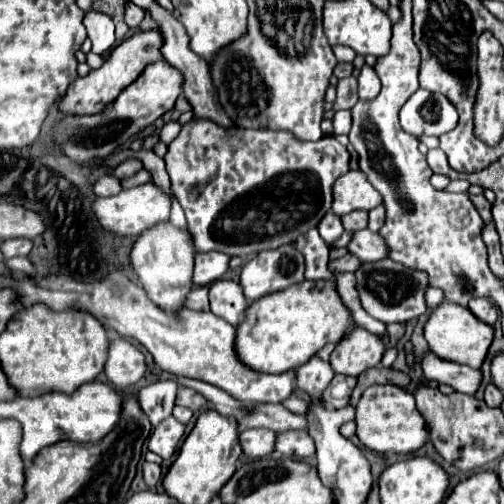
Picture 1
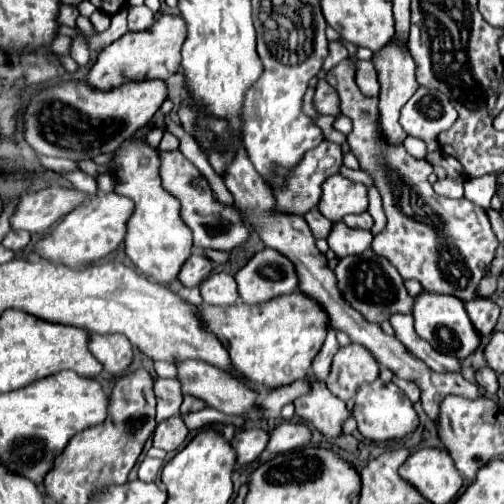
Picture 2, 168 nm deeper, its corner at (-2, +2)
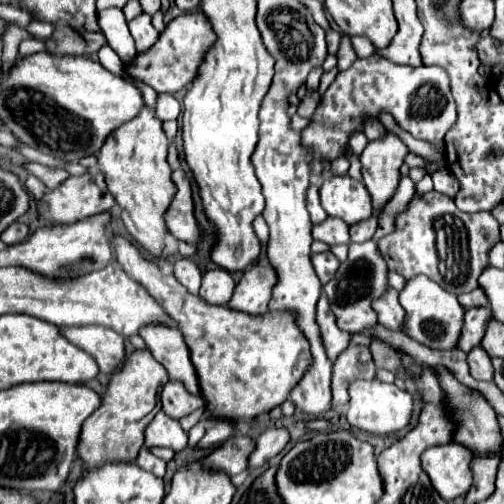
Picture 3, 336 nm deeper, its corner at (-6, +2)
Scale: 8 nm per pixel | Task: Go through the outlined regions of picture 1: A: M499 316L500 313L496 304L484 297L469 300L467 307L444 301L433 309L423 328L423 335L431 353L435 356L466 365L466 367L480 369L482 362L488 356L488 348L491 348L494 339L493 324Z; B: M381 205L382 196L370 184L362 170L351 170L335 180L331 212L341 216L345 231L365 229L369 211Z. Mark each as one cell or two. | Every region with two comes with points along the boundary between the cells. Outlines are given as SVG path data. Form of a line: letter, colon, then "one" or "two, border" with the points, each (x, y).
A: two, border (467, 306), (479, 319), (492, 326)
B: two, border (368, 211), (366, 209), (354, 209), (341, 216)

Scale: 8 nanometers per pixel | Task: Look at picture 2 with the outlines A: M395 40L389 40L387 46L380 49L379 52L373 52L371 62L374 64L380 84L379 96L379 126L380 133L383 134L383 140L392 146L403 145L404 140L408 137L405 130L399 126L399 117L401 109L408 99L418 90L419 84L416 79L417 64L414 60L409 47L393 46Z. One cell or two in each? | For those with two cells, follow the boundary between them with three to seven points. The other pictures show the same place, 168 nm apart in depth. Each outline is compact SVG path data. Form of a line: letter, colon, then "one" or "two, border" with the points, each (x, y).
A: one

